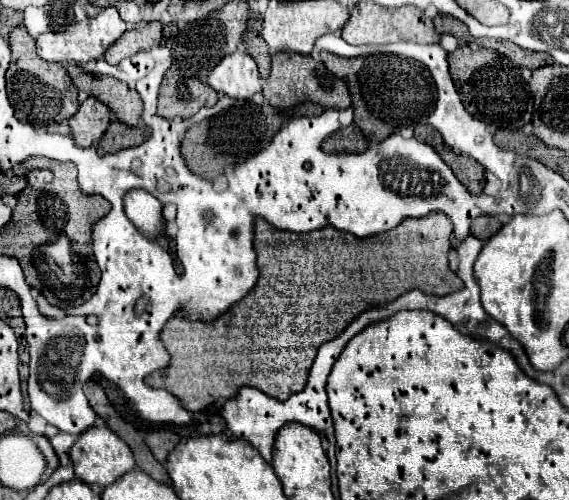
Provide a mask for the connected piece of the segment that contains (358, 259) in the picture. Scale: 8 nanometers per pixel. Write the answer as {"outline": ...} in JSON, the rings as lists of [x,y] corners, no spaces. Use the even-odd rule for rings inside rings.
{"outline":[[[445,213],[403,219],[395,229],[365,239],[347,231],[339,231],[333,225],[311,233],[279,231],[265,219],[257,217],[253,241],[257,251],[259,279],[255,287],[213,321],[189,319],[187,313],[175,313],[175,317],[167,321],[159,335],[171,355],[171,361],[167,367],[145,377],[145,383],[167,389],[179,397],[181,405],[189,411],[201,411],[209,407],[217,397],[229,399],[241,385],[257,387],[269,397],[287,399],[291,393],[297,393],[305,387],[319,345],[335,339],[337,333],[341,333],[365,309],[389,303],[411,289],[421,289],[423,293],[431,295],[447,295],[463,287],[463,281],[449,269],[447,263],[451,233],[453,225]]]}

